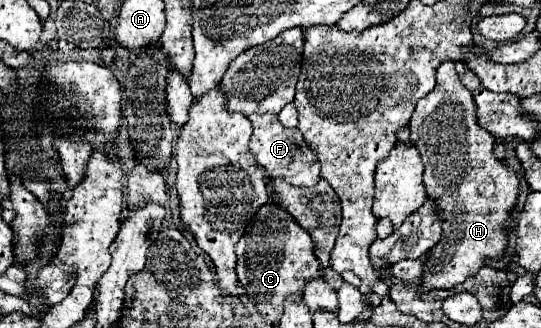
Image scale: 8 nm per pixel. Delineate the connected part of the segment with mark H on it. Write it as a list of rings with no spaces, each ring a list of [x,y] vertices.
[[[442,63],[436,73],[436,87],[424,99],[418,101],[412,117],[410,117],[410,139],[414,147],[420,151],[424,161],[424,187],[428,199],[436,203],[438,215],[442,219],[442,237],[432,247],[424,273],[420,277],[418,295],[426,295],[432,289],[454,289],[464,283],[468,277],[476,275],[480,267],[484,267],[486,259],[498,259],[508,247],[508,233],[502,229],[502,223],[508,219],[512,205],[518,201],[520,183],[512,167],[502,165],[494,157],[494,141],[486,129],[480,129],[476,121],[476,103],[472,93],[462,85],[454,63]]]

